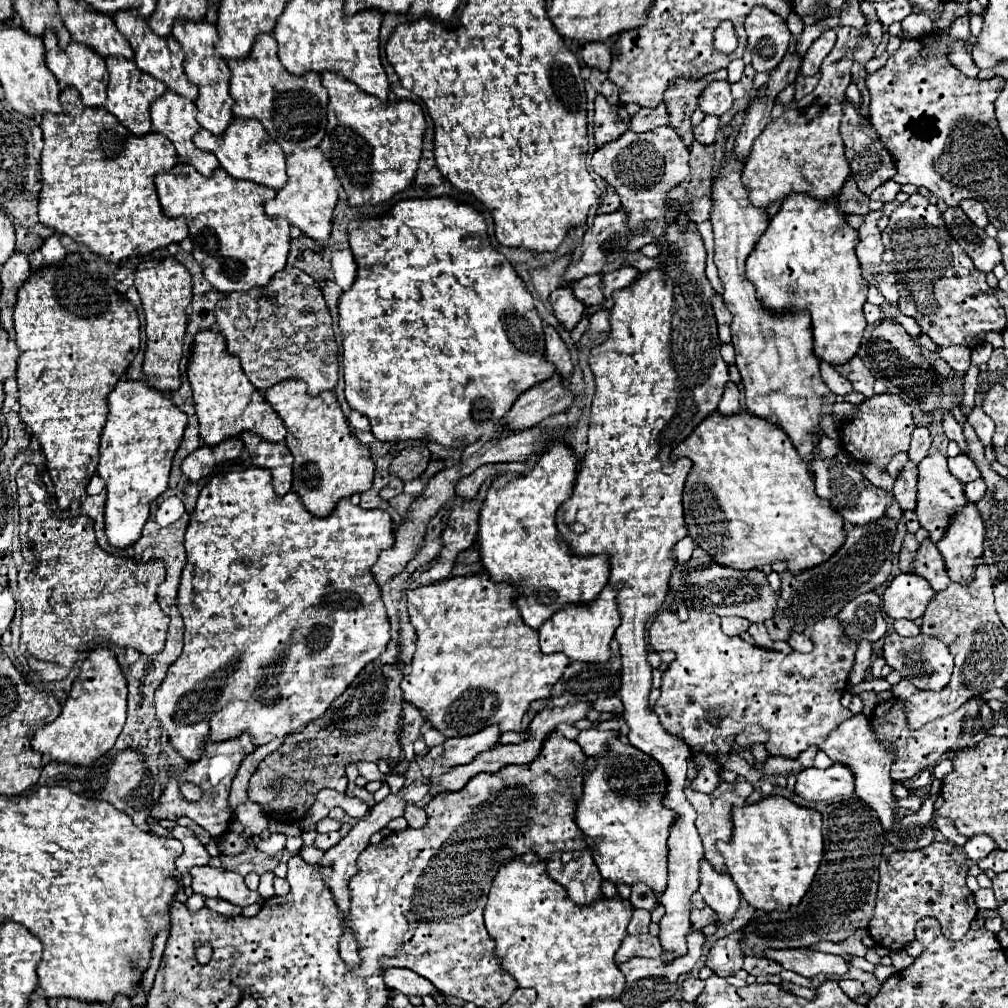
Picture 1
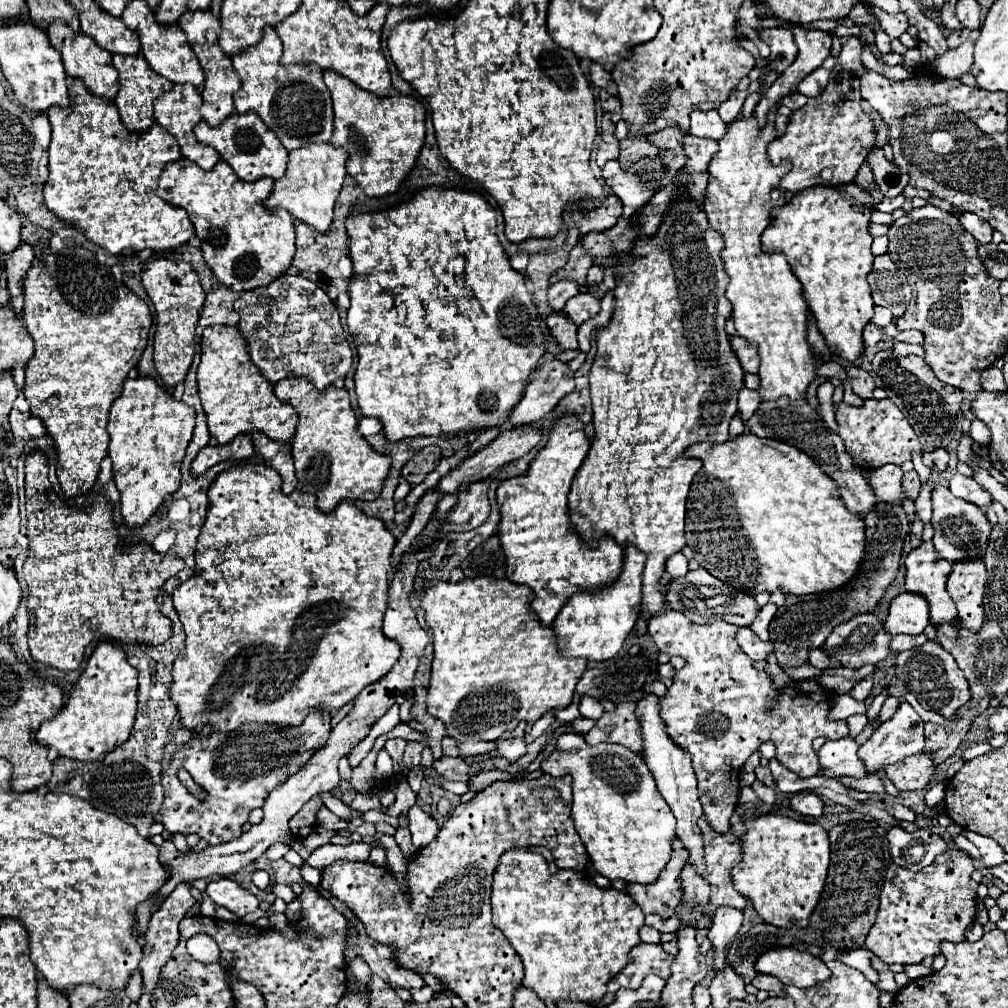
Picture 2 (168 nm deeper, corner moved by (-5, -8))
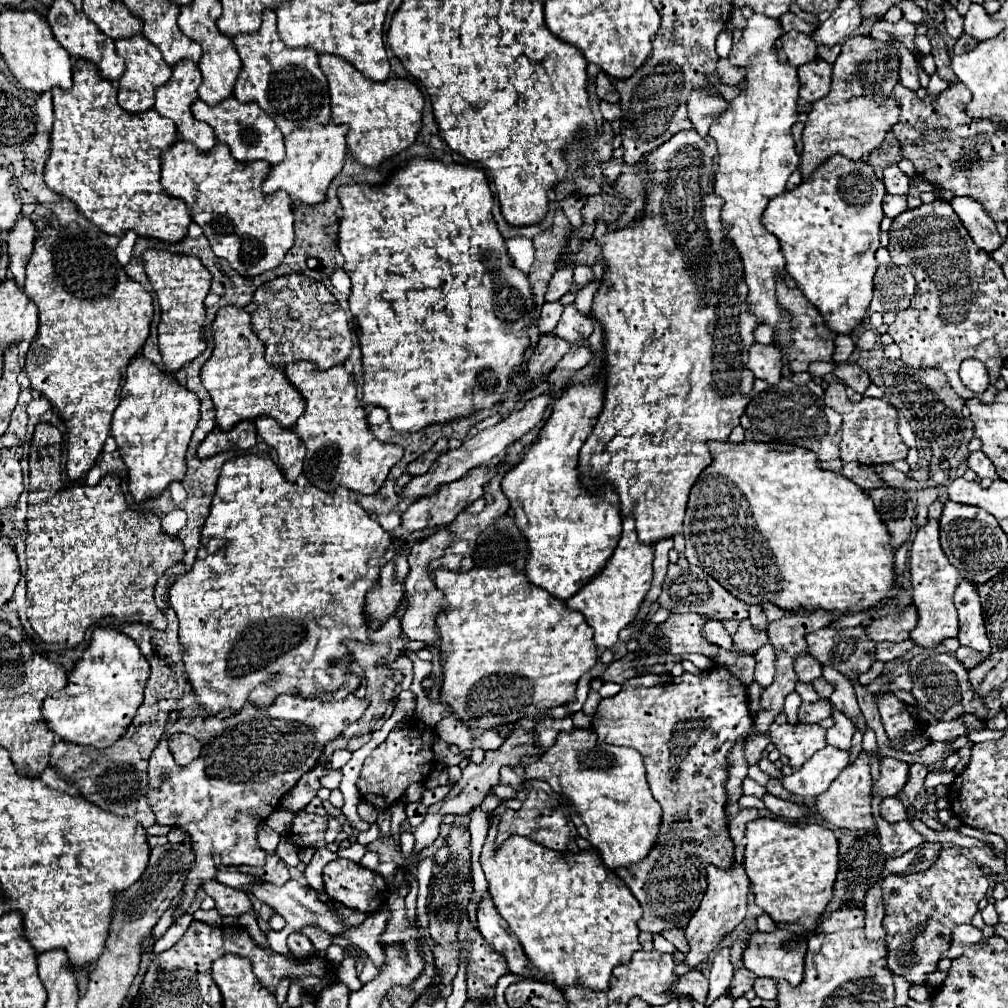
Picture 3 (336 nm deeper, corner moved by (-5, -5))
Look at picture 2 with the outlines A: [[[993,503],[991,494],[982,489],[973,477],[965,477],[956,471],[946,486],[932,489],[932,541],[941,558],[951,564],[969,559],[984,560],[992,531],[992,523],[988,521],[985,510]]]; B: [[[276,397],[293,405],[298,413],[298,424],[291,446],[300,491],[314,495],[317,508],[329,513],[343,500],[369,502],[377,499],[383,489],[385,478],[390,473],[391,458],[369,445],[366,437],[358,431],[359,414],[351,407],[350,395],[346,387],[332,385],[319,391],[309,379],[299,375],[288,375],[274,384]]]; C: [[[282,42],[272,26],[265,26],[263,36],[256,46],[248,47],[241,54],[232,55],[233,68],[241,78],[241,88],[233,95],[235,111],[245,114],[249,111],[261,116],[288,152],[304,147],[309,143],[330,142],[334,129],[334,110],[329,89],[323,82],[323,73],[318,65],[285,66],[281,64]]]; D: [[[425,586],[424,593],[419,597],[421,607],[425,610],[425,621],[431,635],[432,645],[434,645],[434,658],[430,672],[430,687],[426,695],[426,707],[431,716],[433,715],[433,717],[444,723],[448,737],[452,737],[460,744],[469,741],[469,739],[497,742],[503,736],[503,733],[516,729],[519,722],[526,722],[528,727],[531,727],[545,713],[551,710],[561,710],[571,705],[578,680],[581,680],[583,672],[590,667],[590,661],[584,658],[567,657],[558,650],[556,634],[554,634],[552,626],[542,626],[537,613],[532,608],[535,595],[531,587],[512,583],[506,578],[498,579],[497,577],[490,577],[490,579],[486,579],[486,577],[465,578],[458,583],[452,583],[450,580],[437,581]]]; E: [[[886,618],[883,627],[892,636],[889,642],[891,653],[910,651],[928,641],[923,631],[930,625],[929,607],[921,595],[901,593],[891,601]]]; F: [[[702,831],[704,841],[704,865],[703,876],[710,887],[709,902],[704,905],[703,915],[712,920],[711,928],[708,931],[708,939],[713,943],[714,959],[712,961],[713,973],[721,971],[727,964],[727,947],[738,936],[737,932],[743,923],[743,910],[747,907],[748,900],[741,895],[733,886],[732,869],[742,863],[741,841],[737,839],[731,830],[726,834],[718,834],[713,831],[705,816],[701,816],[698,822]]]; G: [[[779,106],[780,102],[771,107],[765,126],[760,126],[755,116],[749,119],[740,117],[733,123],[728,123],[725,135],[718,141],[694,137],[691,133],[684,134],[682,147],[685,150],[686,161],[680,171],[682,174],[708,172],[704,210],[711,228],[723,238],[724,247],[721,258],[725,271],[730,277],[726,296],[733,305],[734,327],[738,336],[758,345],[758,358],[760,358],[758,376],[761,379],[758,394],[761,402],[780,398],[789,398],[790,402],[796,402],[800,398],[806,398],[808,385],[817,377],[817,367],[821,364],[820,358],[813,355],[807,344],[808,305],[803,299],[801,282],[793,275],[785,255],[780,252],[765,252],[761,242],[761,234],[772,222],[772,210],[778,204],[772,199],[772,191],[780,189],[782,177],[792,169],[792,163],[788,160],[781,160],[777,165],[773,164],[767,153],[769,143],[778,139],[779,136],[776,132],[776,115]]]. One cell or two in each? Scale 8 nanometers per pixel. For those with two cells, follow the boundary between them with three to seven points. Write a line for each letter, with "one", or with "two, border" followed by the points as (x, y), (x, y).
A: two, border (947, 485), (955, 496), (972, 502), (984, 510)
B: one
C: one
D: one
E: two, border (923, 633), (914, 635), (899, 633), (892, 636)
F: two, border (742, 912), (728, 905), (723, 905), (713, 913), (711, 919)
G: two, border (718, 141), (716, 153), (708, 162), (708, 171)

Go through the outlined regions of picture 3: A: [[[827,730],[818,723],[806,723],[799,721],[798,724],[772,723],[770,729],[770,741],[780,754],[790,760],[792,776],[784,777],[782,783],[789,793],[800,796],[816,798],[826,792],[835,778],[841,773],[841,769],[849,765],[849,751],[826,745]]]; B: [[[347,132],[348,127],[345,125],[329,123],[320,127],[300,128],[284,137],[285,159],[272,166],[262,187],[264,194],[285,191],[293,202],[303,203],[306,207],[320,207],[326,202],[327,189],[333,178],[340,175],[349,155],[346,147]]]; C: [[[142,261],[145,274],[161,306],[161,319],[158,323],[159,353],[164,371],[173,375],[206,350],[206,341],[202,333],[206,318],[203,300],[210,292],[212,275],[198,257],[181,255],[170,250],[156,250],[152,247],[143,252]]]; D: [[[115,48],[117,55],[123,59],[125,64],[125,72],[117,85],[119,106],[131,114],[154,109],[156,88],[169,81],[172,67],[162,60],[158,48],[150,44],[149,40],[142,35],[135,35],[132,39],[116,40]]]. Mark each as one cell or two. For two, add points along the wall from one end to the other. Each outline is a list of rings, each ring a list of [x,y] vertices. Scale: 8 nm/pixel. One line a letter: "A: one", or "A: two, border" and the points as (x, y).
A: two, border (825, 744), (799, 769), (793, 771)
B: one
C: one
D: one

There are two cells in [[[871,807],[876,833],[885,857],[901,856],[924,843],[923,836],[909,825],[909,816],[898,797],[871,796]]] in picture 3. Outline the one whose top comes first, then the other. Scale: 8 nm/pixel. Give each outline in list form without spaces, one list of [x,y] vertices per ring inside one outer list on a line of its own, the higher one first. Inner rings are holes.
[[[879,795],[871,796],[872,815],[876,824],[875,832],[879,835],[881,850],[885,857],[901,856],[926,841],[921,834],[913,830],[908,820],[900,822],[885,820],[880,813],[881,801]]]
[[[898,797],[882,798],[880,813],[888,822],[900,822],[909,819],[903,802]]]

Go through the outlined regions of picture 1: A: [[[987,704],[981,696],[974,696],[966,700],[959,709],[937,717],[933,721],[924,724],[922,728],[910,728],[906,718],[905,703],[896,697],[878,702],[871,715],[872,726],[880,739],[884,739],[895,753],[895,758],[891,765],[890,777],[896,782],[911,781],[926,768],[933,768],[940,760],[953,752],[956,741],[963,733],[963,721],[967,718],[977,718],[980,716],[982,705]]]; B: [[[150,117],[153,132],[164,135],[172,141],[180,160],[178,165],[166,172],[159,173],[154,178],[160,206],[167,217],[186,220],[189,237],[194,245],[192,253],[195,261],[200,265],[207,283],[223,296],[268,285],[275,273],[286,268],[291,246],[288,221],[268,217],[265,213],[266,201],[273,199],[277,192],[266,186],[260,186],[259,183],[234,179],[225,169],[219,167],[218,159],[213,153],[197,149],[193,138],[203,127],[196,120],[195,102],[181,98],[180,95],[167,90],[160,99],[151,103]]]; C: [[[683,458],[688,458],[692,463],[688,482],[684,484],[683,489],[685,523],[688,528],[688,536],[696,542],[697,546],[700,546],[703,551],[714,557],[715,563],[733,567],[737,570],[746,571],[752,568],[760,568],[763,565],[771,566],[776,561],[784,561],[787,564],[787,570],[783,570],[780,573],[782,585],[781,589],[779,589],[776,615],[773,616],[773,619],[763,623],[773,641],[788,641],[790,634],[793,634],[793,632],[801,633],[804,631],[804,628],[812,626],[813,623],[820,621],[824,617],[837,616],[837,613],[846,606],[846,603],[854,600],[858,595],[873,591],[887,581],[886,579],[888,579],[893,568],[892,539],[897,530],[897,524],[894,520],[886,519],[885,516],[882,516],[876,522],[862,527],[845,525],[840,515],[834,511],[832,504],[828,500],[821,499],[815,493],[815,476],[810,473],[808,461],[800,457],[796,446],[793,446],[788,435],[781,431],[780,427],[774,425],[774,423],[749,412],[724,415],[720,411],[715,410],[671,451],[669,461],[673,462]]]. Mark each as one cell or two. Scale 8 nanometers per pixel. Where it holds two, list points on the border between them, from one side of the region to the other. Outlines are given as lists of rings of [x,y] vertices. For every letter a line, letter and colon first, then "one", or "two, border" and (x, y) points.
A: one
B: two, border (180, 162), (193, 166), (205, 176), (209, 176), (218, 165)
C: two, border (846, 525), (843, 528), (843, 542), (826, 560), (795, 573), (786, 570)

